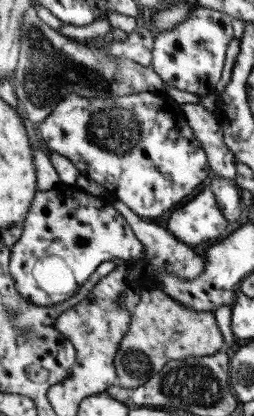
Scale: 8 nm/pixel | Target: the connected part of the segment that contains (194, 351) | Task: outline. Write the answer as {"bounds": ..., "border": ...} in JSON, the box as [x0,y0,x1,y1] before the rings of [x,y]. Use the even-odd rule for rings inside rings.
{"bounds":[114,286,223,389],"border":[[[155,286],[143,288],[139,295],[140,300],[131,314],[128,331],[114,359],[116,384],[135,389],[148,382],[150,376],[160,372],[169,360],[210,356],[223,350],[223,335],[215,319],[215,311],[189,309]]]}

